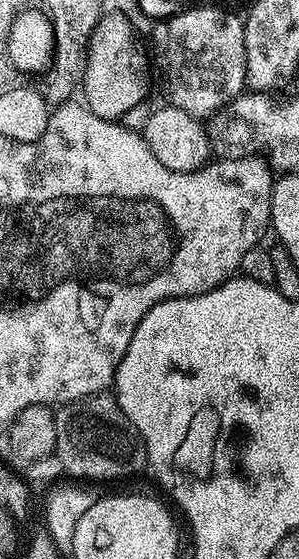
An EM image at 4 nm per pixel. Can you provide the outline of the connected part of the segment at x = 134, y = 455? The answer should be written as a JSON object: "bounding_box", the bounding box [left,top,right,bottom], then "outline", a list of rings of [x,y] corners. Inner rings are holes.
{"bounding_box":[54,392,147,480],"outline":[[[100,392],[78,398],[72,402],[64,402],[55,410],[57,424],[57,444],[54,455],[59,457],[68,475],[76,474],[79,480],[95,480],[91,478],[123,478],[126,474],[135,474],[147,466],[147,449],[137,432],[137,428],[121,412],[119,402],[114,393]]]}

